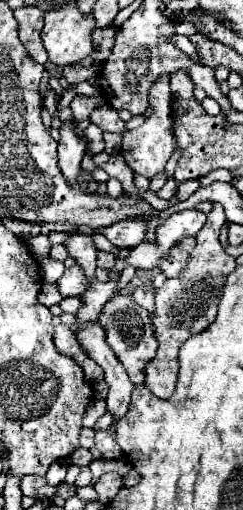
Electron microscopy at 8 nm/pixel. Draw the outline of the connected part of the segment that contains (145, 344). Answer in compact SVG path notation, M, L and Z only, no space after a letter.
M124 291L116 297L112 297L100 317L102 325L108 325L106 331L106 343L110 345L110 349L114 351L114 355L120 359L120 363L124 365L124 369L128 371L128 377L134 385L142 385L144 383L144 367L150 359L154 359L156 355L156 347L158 341L152 333L152 325L150 325L150 317L148 313L138 307L138 303Z

